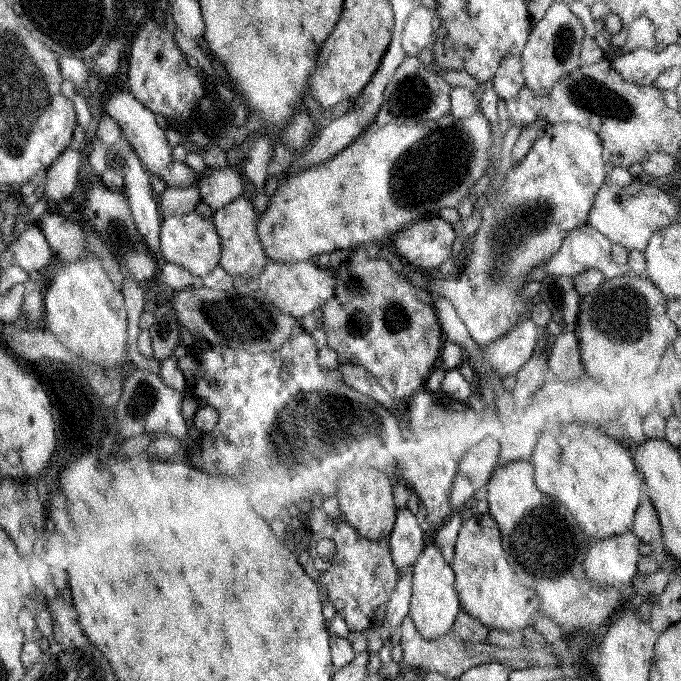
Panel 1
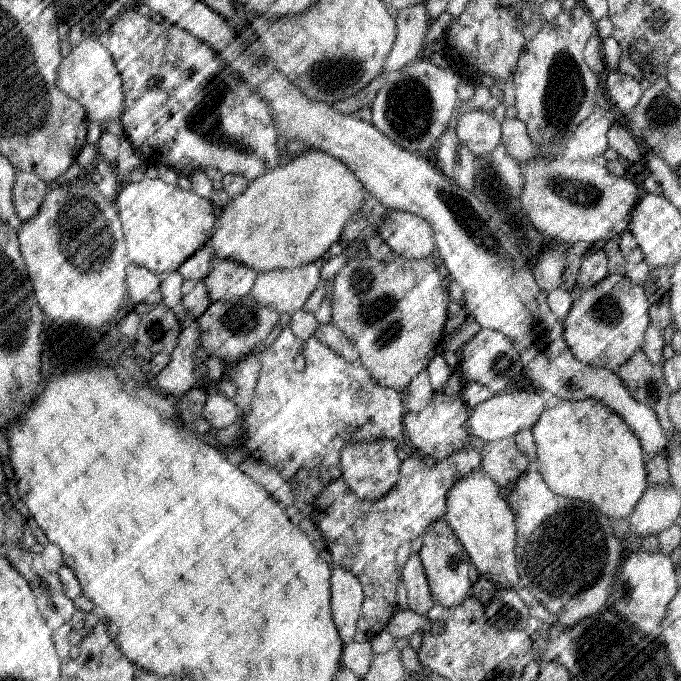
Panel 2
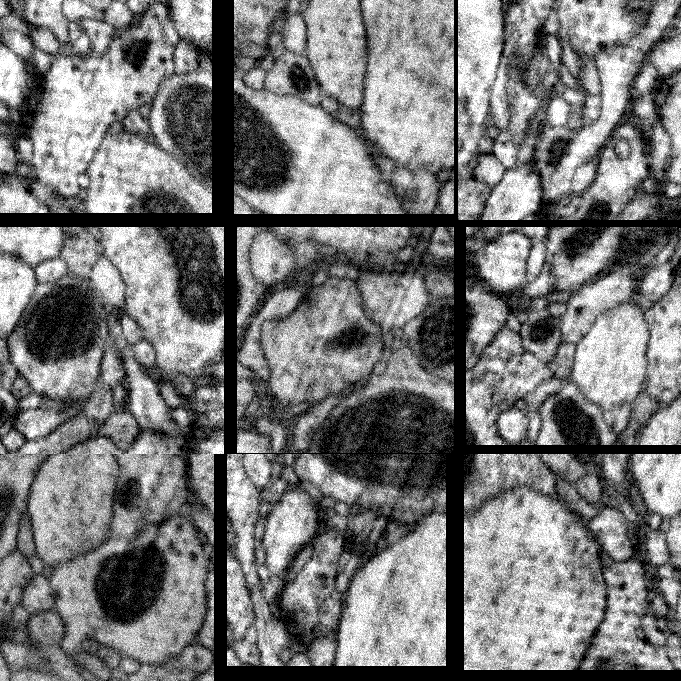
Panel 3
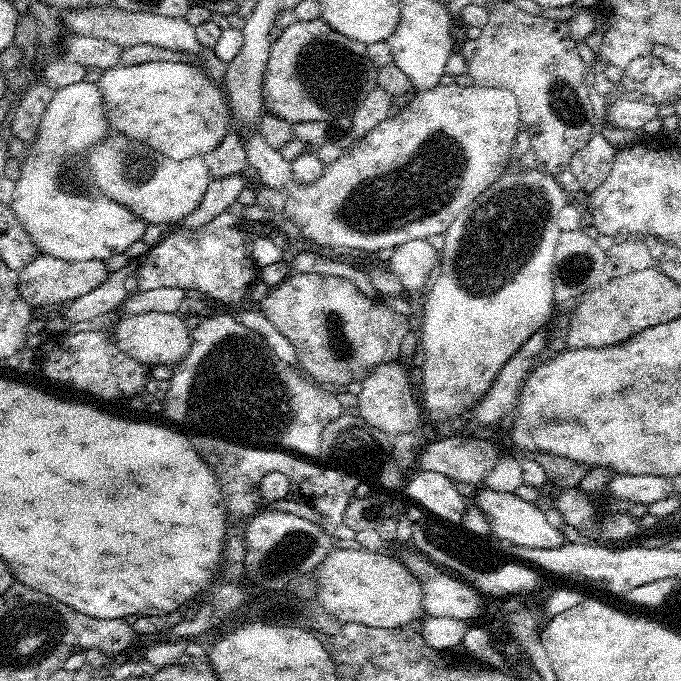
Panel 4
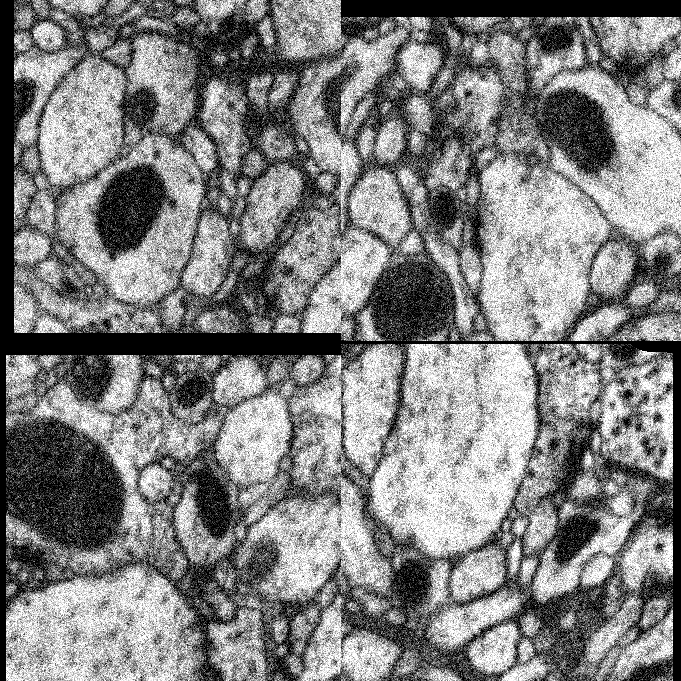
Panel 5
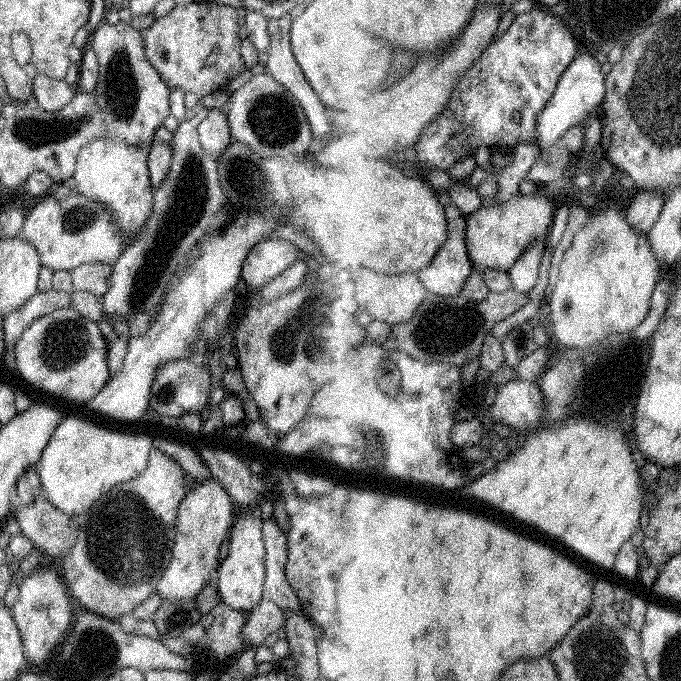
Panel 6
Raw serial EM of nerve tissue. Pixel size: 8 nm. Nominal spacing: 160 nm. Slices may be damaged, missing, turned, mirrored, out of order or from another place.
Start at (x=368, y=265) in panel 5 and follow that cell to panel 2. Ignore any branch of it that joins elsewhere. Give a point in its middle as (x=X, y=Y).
(x=659, y=231)

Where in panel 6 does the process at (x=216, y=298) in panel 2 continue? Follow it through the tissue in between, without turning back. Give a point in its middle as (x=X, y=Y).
(x=451, y=271)

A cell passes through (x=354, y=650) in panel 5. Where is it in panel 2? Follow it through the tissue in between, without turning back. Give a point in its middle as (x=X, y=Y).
(x=287, y=291)

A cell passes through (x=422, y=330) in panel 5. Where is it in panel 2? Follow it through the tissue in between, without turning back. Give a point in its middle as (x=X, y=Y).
(x=605, y=324)

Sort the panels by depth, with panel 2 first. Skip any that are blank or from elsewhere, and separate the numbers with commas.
2, 6, 1, 4, 3, 5

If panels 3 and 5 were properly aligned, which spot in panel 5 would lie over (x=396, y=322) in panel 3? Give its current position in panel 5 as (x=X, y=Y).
(x=380, y=674)

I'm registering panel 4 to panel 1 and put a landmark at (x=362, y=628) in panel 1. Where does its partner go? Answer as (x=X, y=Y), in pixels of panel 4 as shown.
(x=46, y=362)

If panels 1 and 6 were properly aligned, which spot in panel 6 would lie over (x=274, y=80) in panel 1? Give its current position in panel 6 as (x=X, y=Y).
(x=413, y=79)

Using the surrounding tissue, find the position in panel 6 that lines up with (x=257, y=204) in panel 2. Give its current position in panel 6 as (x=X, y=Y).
(x=420, y=205)

